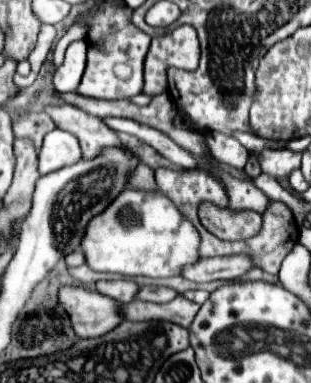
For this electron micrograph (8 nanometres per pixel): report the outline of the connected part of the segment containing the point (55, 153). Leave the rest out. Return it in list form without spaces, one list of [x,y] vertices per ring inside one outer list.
[[[60,129],[47,133],[39,150],[39,174],[49,174],[82,158],[79,142],[73,134]]]

